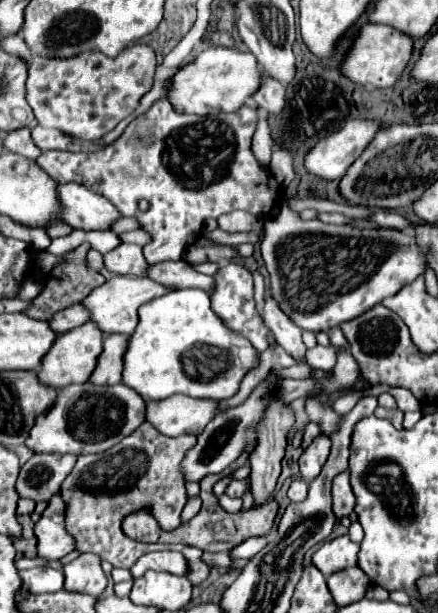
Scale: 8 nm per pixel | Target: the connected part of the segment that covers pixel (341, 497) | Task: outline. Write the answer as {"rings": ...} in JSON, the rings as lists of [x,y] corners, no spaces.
{"rings":[[[343,471],[343,473],[339,473],[339,477],[335,477],[331,495],[333,495],[333,511],[335,511],[337,519],[341,519],[343,515],[349,515],[353,511],[355,495],[349,485],[349,471]]]}

